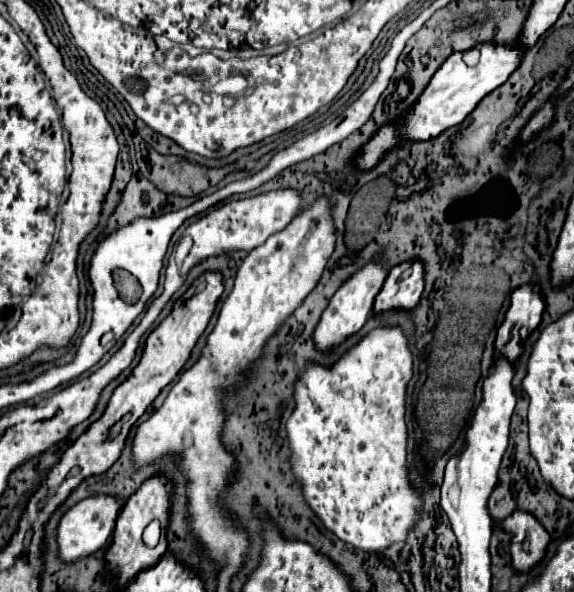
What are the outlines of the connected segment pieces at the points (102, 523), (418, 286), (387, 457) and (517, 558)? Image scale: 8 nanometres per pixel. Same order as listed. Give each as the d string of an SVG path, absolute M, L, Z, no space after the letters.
M94 495L94 497L82 499L72 509L68 509L58 525L58 557L62 561L70 563L70 561L88 557L92 553L96 553L98 549L102 549L110 541L116 517L120 515L122 507L124 507L124 501L120 497Z
M402 263L390 269L382 291L374 301L374 315L386 311L410 311L418 305L424 291L424 267L422 263Z
M386 327L386 329L374 329L368 337L364 337L356 347L352 347L334 367L324 369L322 365L310 363L306 367L306 373L296 385L294 399L296 399L296 409L290 415L286 429L288 429L288 441L292 449L292 471L296 479L302 483L304 499L312 507L312 511L322 519L322 523L334 531L342 541L348 545L362 549L362 551L382 551L390 547L396 541L404 541L406 533L414 527L418 521L418 509L420 509L420 495L418 491L408 483L408 471L406 471L406 423L404 423L404 395L406 395L406 383L412 377L412 353L408 351L408 341L402 335L402 329L398 327Z
M514 511L502 521L502 529L512 535L510 553L512 567L516 571L528 571L544 557L550 535L534 515L530 515L528 511Z

